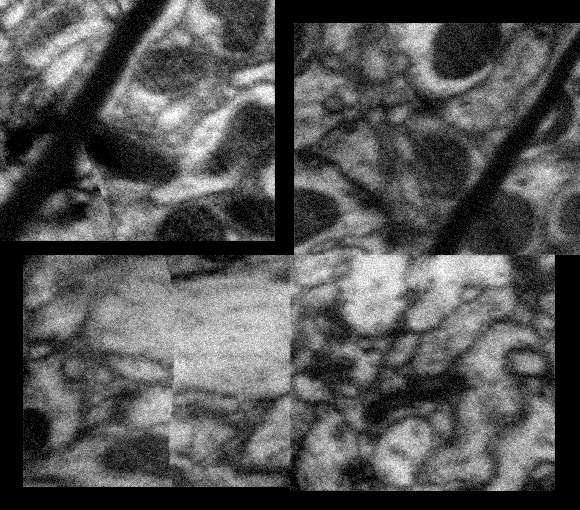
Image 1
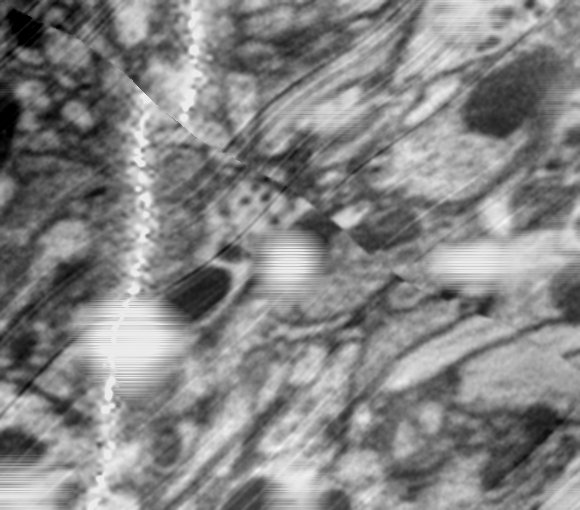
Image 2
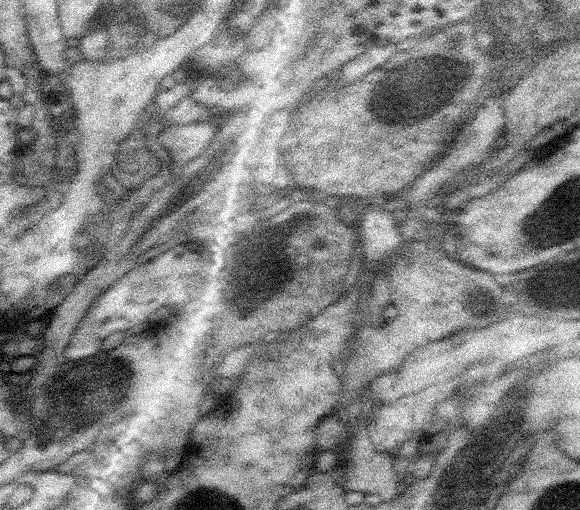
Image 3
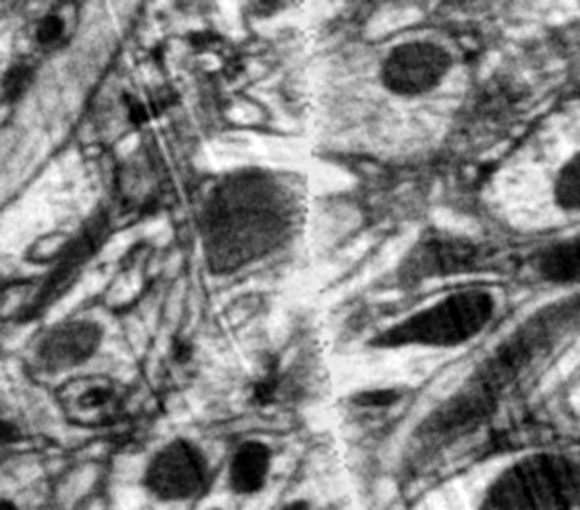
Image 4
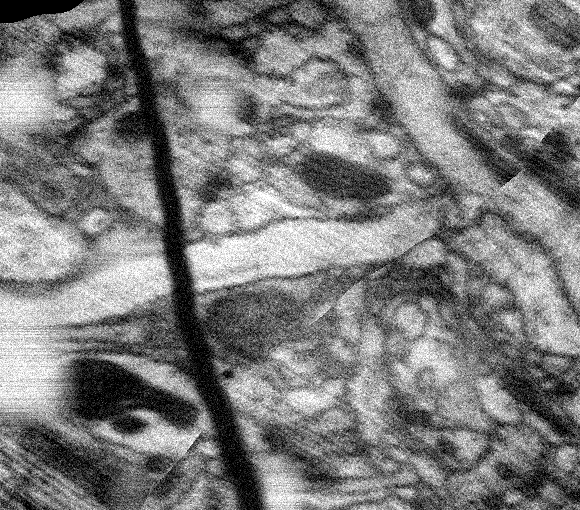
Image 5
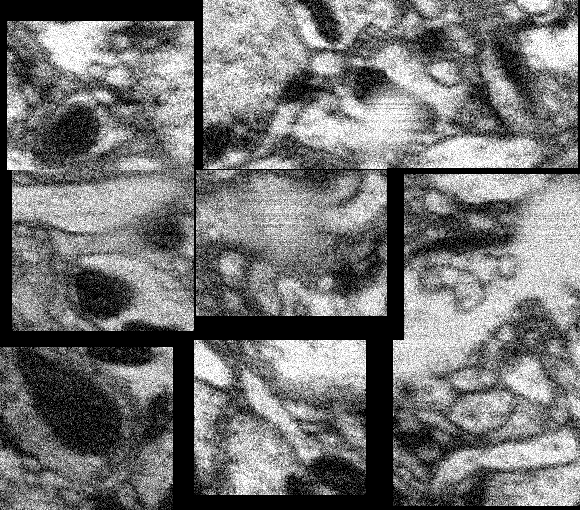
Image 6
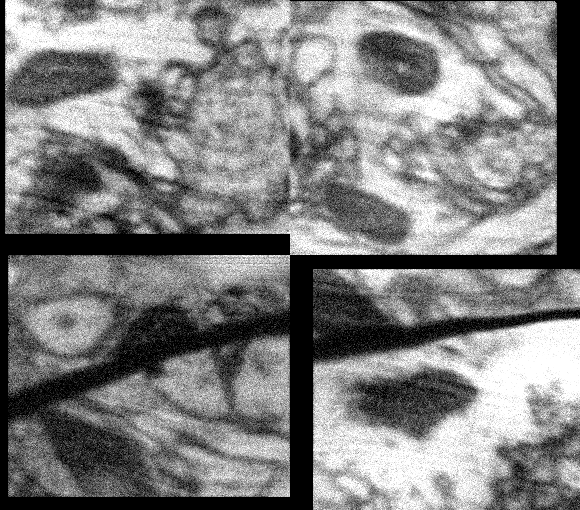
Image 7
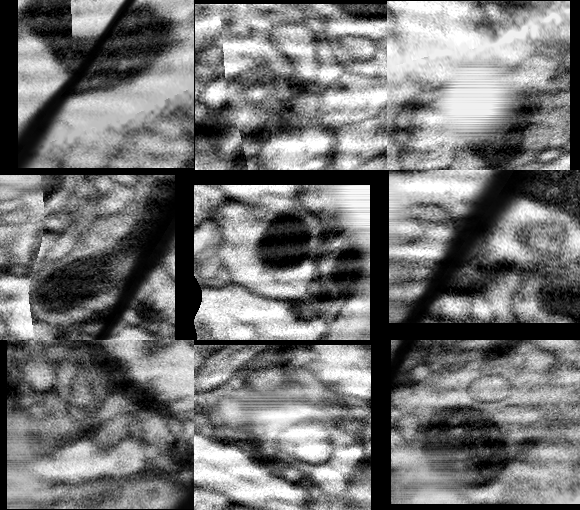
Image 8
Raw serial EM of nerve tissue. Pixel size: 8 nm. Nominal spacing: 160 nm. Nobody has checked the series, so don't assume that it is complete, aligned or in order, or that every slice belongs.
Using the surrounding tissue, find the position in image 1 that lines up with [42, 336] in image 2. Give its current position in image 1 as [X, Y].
[324, 107]

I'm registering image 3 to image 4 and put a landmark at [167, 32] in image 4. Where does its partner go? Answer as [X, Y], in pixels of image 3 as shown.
[171, 78]

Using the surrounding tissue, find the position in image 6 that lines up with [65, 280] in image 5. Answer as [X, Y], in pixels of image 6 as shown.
[77, 187]

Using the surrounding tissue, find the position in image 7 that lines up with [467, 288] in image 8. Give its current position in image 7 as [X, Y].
[156, 184]

